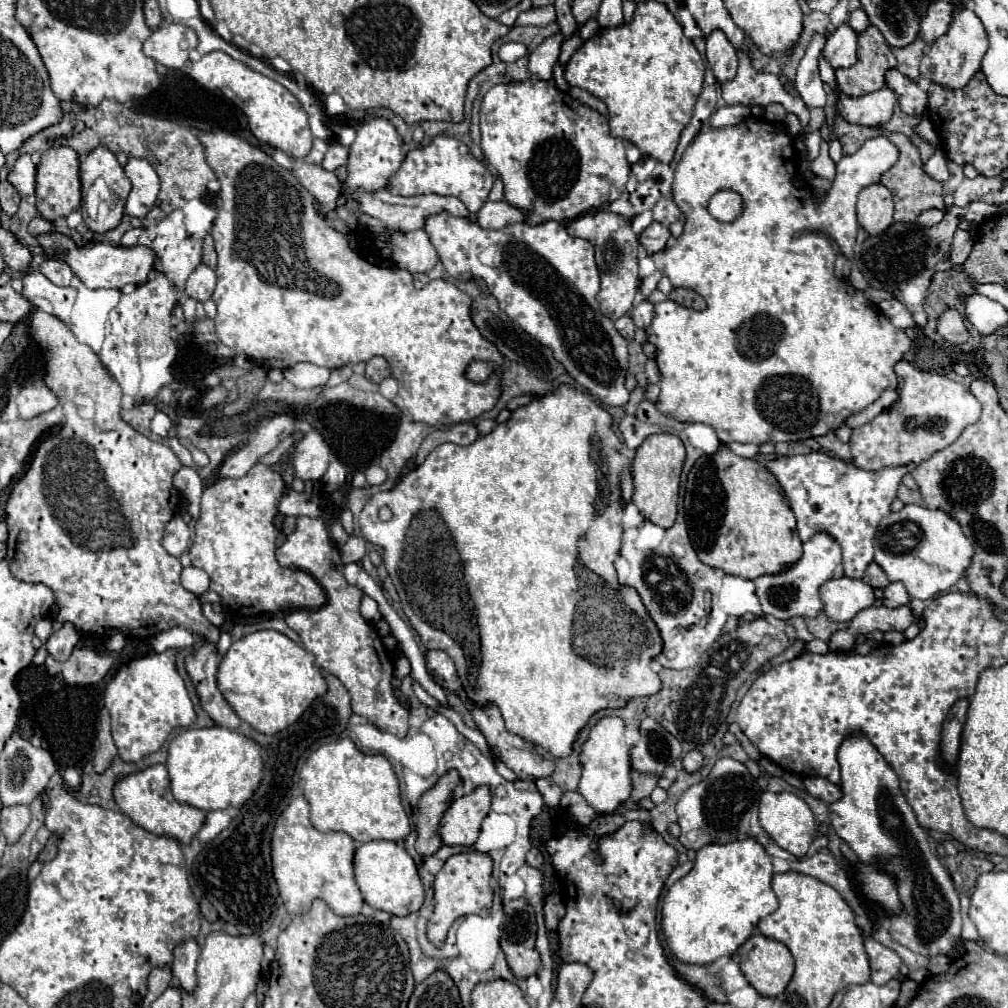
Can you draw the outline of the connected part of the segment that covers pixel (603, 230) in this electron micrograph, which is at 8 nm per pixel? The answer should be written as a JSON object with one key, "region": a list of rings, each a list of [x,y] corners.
{"region":[[[611,211],[585,213],[567,225],[567,233],[593,243],[597,267],[601,273],[601,291],[597,295],[597,301],[599,301],[601,313],[605,313],[611,321],[617,321],[631,309],[633,299],[639,289],[639,271],[637,271],[639,239],[637,235],[633,233],[629,221],[625,221],[623,217],[617,217],[617,213],[611,213]]]}

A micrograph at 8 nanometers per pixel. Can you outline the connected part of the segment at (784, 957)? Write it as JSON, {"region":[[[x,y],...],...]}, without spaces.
{"region":[[[761,933],[749,937],[737,955],[743,975],[763,997],[781,995],[793,977],[795,961],[791,951]]]}

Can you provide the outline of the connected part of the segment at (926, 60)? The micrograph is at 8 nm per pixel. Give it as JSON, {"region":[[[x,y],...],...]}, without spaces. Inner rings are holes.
{"region":[[[961,7],[953,13],[953,23],[951,23],[949,31],[943,37],[939,37],[931,45],[929,53],[923,57],[919,71],[923,77],[927,77],[939,85],[945,85],[949,89],[961,89],[981,69],[981,59],[983,59],[985,51],[987,51],[987,33],[983,29],[983,23],[979,21],[979,17],[973,11]]]}

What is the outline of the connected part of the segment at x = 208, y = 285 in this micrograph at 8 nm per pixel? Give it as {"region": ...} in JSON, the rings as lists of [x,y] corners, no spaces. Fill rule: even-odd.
{"region":[[[199,265],[191,277],[187,279],[187,285],[185,285],[185,293],[197,301],[207,301],[215,289],[215,283],[217,283],[217,275],[211,267],[207,265]]]}

